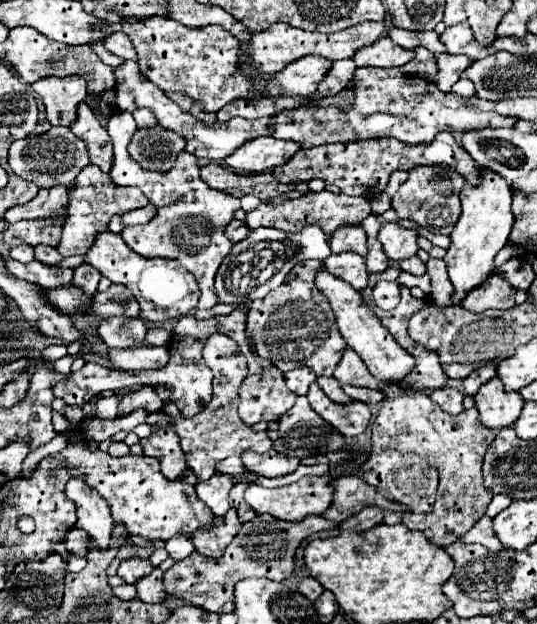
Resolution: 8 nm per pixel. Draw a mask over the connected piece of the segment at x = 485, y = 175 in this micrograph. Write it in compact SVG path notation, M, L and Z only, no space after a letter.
M480 168L482 178L478 186L470 186L470 182L464 184L460 192L462 200L462 214L450 234L450 248L444 258L450 274L450 282L454 284L454 304L460 304L462 298L476 286L480 286L492 272L494 272L494 256L498 250L502 250L508 242L508 234L514 224L514 216L510 210L512 204L512 192L508 182L494 174L492 170Z

